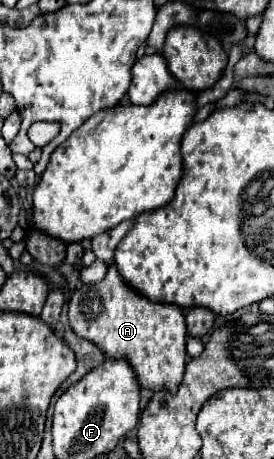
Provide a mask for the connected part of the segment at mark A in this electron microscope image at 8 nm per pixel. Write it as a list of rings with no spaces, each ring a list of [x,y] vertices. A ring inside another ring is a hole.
[[[116,265],[108,267],[104,281],[82,285],[68,303],[72,331],[94,343],[106,357],[124,359],[136,373],[140,387],[176,393],[186,369],[186,325],[184,313],[176,305],[150,303],[132,291],[118,275]]]

